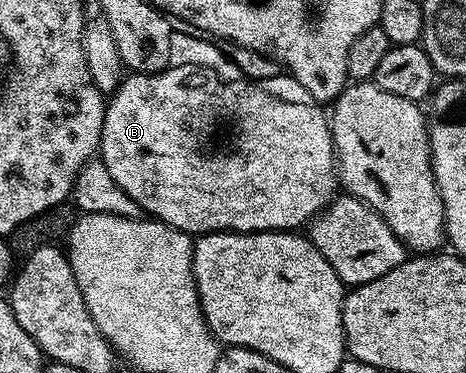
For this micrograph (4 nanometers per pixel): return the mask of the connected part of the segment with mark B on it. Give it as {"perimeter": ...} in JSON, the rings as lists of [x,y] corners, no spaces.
{"perimeter":[[[180,64],[169,66],[162,72],[149,72],[147,74],[132,74],[121,80],[119,88],[111,93],[110,99],[107,101],[104,109],[104,125],[102,126],[102,138],[100,139],[99,159],[103,160],[106,170],[110,170],[110,178],[114,178],[114,182],[118,182],[118,186],[122,186],[122,190],[126,190],[126,194],[130,194],[130,198],[134,198],[134,202],[138,202],[138,206],[149,217],[162,221],[163,224],[169,224],[171,228],[177,228],[189,234],[203,234],[206,232],[286,232],[289,230],[300,230],[309,222],[315,220],[319,212],[324,211],[338,195],[338,169],[336,166],[336,148],[332,144],[332,125],[326,112],[323,112],[321,105],[316,102],[307,102],[296,100],[279,100],[276,96],[271,96],[268,92],[263,92],[256,84],[247,84],[244,80],[232,80],[227,84],[222,77],[216,72],[211,72],[208,68],[191,68],[188,64]]]}

